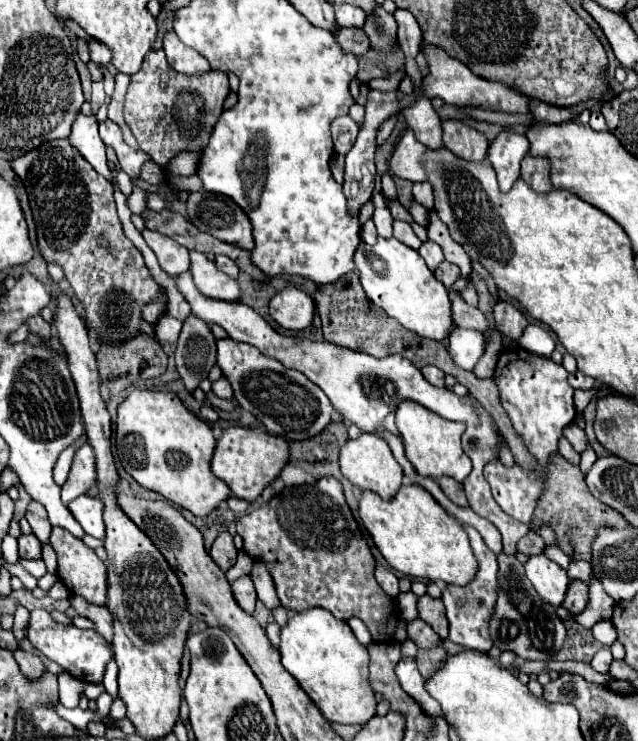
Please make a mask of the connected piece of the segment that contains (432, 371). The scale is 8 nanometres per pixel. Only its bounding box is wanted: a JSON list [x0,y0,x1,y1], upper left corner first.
[422,366,444,386]

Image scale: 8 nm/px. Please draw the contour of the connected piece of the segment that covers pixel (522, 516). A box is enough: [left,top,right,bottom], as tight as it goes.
[484,460,544,536]

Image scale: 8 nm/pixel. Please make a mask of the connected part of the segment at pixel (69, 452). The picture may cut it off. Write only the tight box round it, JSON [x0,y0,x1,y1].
[54,434,86,486]

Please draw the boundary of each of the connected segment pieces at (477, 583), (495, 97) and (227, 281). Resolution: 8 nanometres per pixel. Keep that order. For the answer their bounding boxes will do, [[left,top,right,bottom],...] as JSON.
[[442,526,498,650],[420,44,528,114],[190,252,240,302]]

